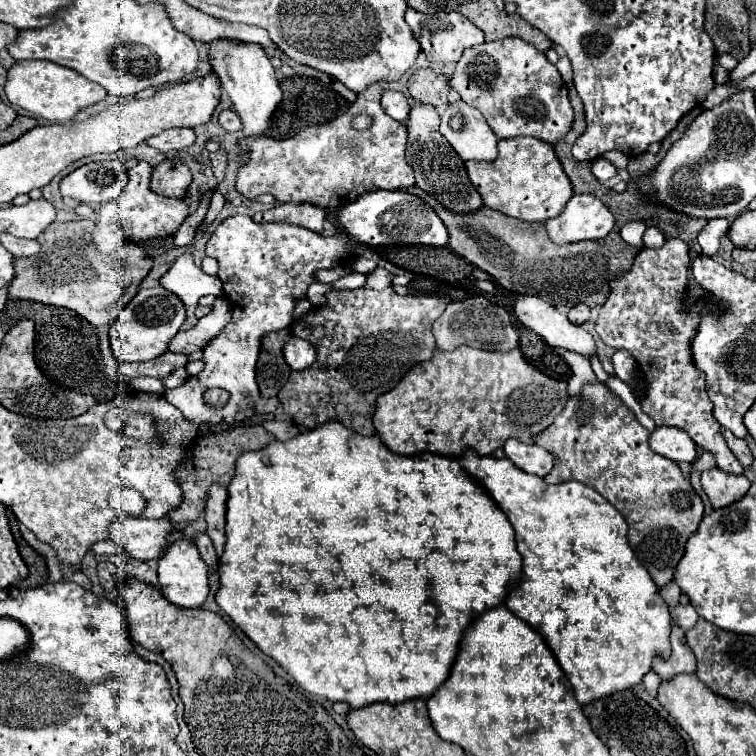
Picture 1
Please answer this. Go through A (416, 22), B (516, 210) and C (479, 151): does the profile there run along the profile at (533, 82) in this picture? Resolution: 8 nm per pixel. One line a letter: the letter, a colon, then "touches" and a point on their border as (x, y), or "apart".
A: touches (467, 48)
B: touches (530, 136)
C: touches (482, 116)

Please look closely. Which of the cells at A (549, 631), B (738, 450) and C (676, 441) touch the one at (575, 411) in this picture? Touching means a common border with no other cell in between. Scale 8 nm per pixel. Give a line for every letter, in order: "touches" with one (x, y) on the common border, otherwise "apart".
A: touches (620, 514)
B: apart
C: touches (658, 453)

